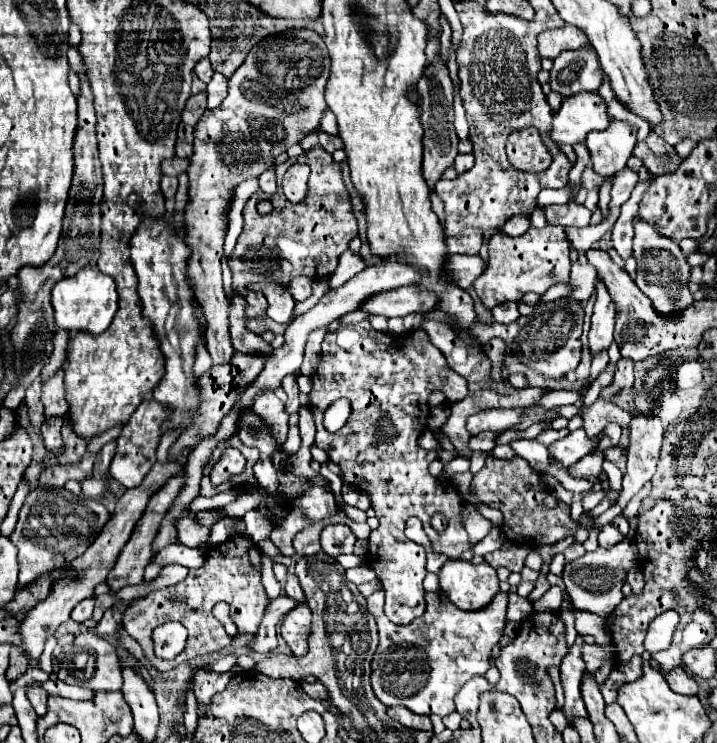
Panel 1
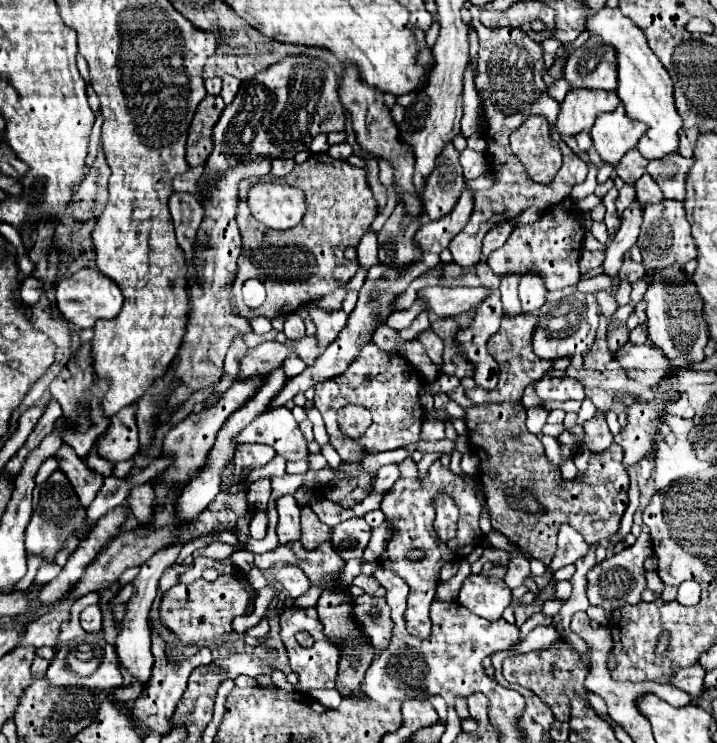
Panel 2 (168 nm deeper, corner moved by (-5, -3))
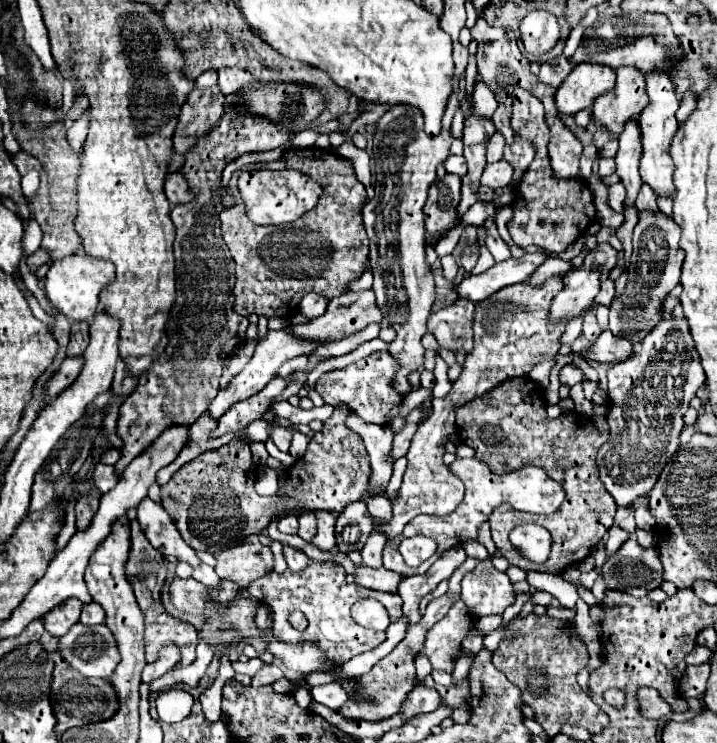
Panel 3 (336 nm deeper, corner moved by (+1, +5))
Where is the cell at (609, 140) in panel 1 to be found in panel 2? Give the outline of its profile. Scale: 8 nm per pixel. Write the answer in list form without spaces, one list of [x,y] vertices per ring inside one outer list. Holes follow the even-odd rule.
[[[622,105],[610,113],[598,115],[598,119],[590,131],[596,151],[600,153],[602,161],[610,163],[610,165],[618,165],[620,159],[632,147],[636,147],[638,139],[644,133],[646,133],[646,125],[632,121],[626,115]]]

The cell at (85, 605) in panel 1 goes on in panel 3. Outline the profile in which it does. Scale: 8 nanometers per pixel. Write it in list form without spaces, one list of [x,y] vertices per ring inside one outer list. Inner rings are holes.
[[[98,603],[84,605],[82,615],[80,615],[80,623],[84,623],[84,625],[98,625],[98,623],[104,623],[104,609],[102,609]]]

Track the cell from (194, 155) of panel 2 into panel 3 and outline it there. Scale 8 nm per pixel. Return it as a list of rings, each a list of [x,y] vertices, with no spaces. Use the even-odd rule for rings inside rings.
[[[218,85],[206,89],[194,87],[180,111],[180,119],[172,135],[174,151],[186,155],[196,139],[206,135],[206,131],[218,123],[224,111],[224,103],[226,97],[222,95]]]

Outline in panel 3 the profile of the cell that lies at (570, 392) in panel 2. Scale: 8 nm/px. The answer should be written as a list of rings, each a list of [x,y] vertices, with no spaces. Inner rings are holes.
[[[566,365],[562,371],[560,371],[560,383],[564,383],[564,385],[576,385],[576,383],[582,383],[586,377],[584,377],[584,373],[582,373],[582,369],[580,367],[576,367],[576,365]]]

